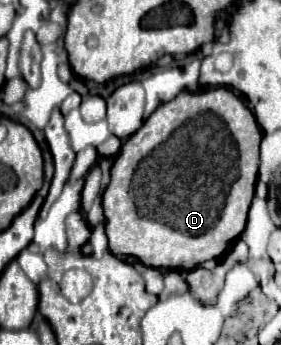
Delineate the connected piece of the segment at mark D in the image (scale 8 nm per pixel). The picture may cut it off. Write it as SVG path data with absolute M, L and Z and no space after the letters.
M207 87L197 91L181 91L175 101L169 101L169 105L159 105L157 111L153 111L141 129L133 133L121 147L113 167L111 167L111 183L103 193L103 209L105 209L105 229L109 237L109 249L115 255L133 255L141 259L145 265L157 267L157 269L193 269L201 265L207 259L217 259L225 253L227 245L237 239L247 223L247 211L255 193L255 179L259 169L259 143L261 143L261 127L255 119L255 115L247 109L247 105L241 101L237 93L233 93L227 87Z

